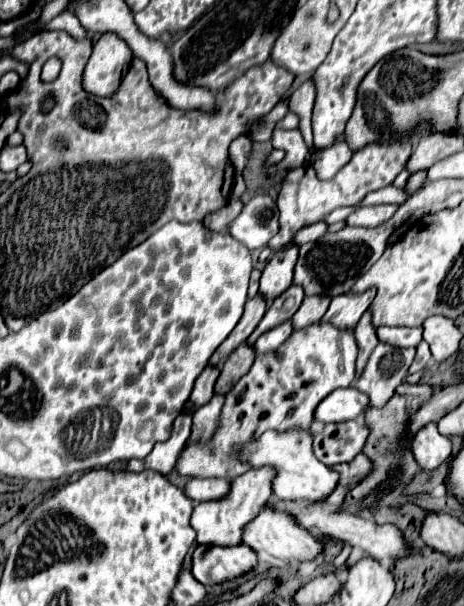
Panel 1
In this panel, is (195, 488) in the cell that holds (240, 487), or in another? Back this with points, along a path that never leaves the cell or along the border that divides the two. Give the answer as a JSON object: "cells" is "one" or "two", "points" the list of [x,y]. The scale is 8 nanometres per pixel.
{"cells":"two","points":[[194,503],[201,503],[207,500],[220,500],[229,491],[230,481]]}

